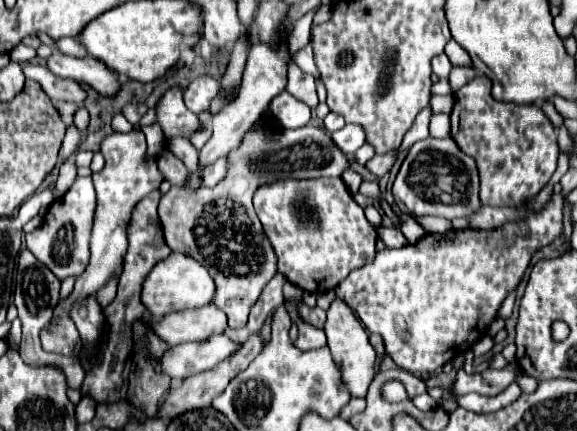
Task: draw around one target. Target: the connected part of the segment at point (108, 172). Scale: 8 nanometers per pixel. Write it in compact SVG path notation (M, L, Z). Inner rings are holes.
M110 134L102 142L102 154L106 158L106 166L102 172L92 174L94 188L96 188L96 212L94 212L94 228L92 228L92 240L90 240L90 262L86 270L76 278L74 292L66 298L60 300L56 314L66 314L72 308L72 302L80 296L92 294L96 296L98 288L102 288L110 276L122 272L122 262L124 254L128 248L128 238L126 238L126 226L128 218L132 214L132 208L136 202L140 202L148 192L156 190L162 182L162 174L156 168L156 160L146 160L146 138L144 134Z

